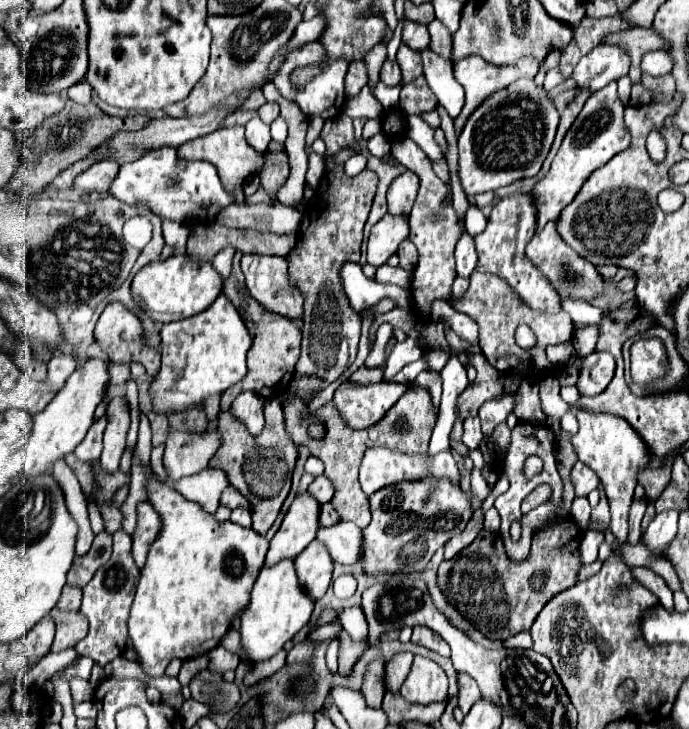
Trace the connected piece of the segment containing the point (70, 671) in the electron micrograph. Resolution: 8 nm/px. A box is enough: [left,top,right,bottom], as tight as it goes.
[63,658,93,680]

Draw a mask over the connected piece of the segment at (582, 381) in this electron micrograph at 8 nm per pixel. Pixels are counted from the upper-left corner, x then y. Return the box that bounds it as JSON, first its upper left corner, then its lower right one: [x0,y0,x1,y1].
[577,352,615,396]

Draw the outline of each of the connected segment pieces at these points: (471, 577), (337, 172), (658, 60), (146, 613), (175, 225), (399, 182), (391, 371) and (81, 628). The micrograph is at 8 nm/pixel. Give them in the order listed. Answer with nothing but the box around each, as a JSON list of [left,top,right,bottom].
[[437,436,583,640],[289,162,377,404],[641,50,673,76],[129,474,269,678],[163,220,189,248],[387,172,419,216],[385,338,423,378],[51,608,87,652]]

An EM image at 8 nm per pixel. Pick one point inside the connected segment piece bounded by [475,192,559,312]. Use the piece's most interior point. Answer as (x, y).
(501, 248)

